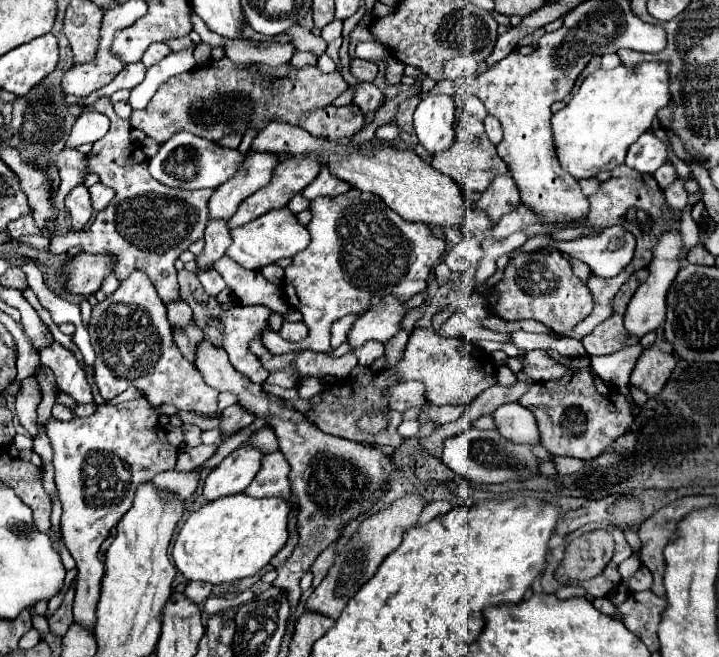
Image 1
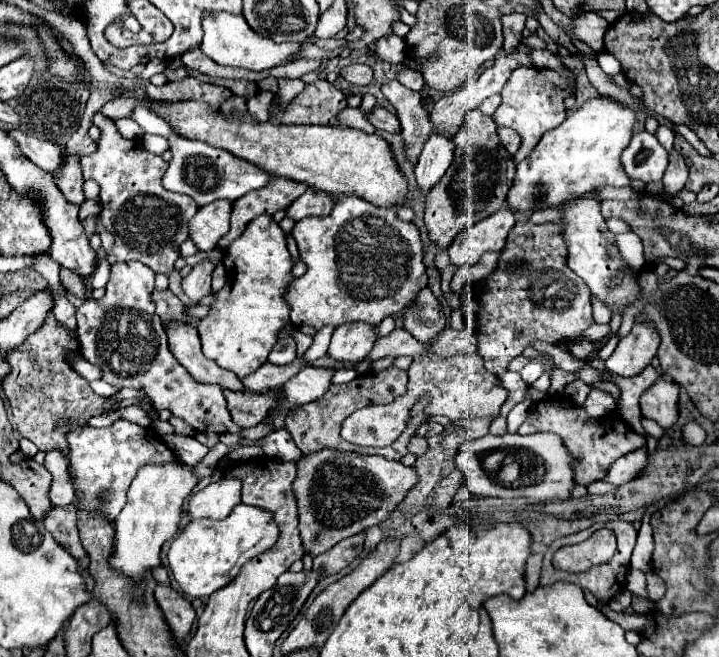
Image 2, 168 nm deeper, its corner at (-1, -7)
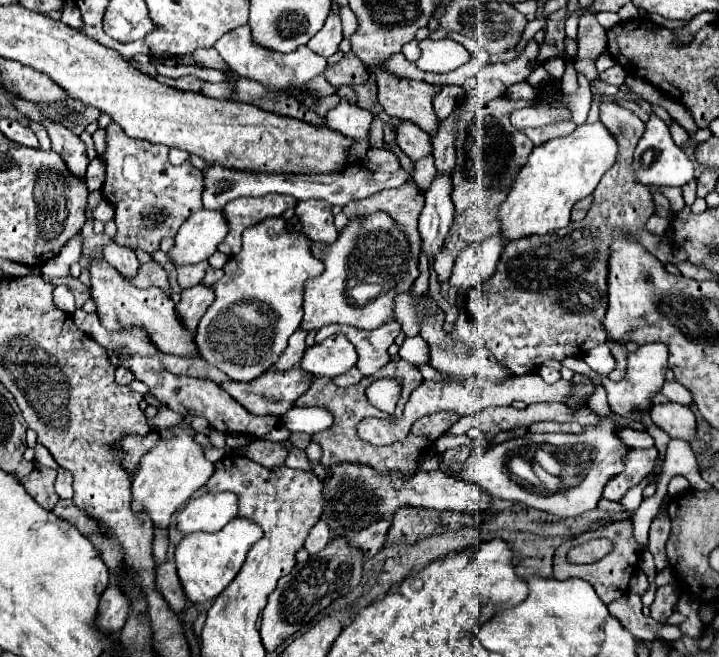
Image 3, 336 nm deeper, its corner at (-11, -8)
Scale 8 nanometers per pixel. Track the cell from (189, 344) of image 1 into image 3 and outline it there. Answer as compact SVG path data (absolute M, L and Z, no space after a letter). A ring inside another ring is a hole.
M150 262L150 264L142 264L140 266L140 272L138 272L138 276L136 276L136 280L130 280L136 288L160 288L160 290L164 290L166 294L170 294L172 292L172 288L170 288L170 284L168 284L168 274L166 274L166 270L160 266L160 264L156 264L156 262Z

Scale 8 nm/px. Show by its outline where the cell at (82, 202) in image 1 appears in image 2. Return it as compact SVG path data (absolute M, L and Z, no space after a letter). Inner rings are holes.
M64 153L60 167L52 175L54 175L54 183L58 185L58 189L70 203L74 205L84 203L84 193L82 193L84 179L82 179L82 169L80 169L80 155Z

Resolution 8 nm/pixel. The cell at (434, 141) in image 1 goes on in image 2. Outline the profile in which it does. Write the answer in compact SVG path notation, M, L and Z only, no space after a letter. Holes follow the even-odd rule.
M434 133L430 141L424 145L420 161L414 169L416 183L424 195L428 195L430 189L442 179L442 175L452 163L452 155L454 155L454 141L438 133Z

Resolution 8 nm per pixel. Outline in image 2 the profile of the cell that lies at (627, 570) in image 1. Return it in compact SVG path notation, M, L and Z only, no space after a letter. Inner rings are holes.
M632 569L628 573L628 583L626 583L626 589L638 597L644 597L648 599L648 593L646 593L646 575L642 571L636 571Z

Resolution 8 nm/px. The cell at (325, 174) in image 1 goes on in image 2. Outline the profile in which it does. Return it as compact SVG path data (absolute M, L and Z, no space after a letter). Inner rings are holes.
M308 189L286 209L286 215L292 217L294 221L300 221L304 217L326 217L330 215L332 207L334 203L330 203L324 193L316 193L314 189Z

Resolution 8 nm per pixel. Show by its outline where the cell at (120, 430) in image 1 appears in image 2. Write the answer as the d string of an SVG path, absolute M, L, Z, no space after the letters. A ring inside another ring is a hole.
M116 419L110 427L78 427L68 435L70 457L68 471L78 499L78 509L96 511L110 521L122 511L126 503L126 491L142 463L170 463L176 461L174 453L160 441L154 429L140 427L126 419Z

